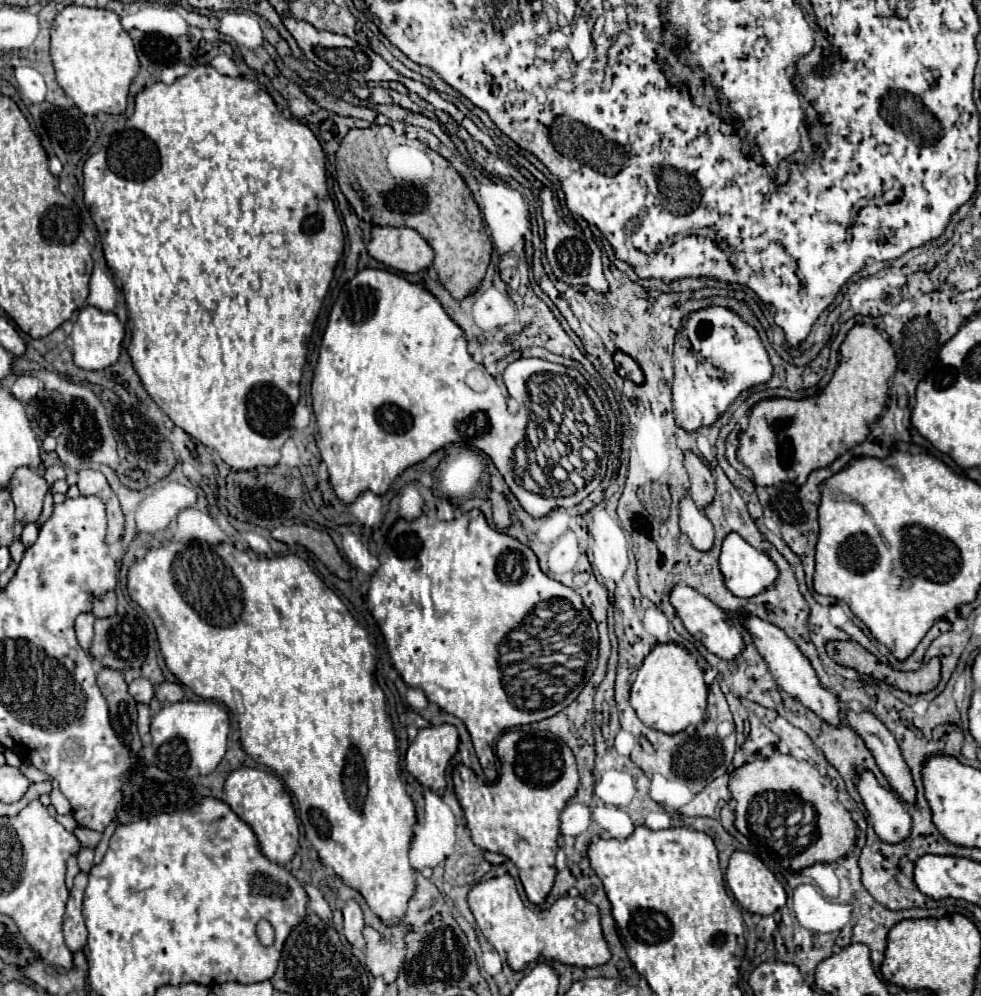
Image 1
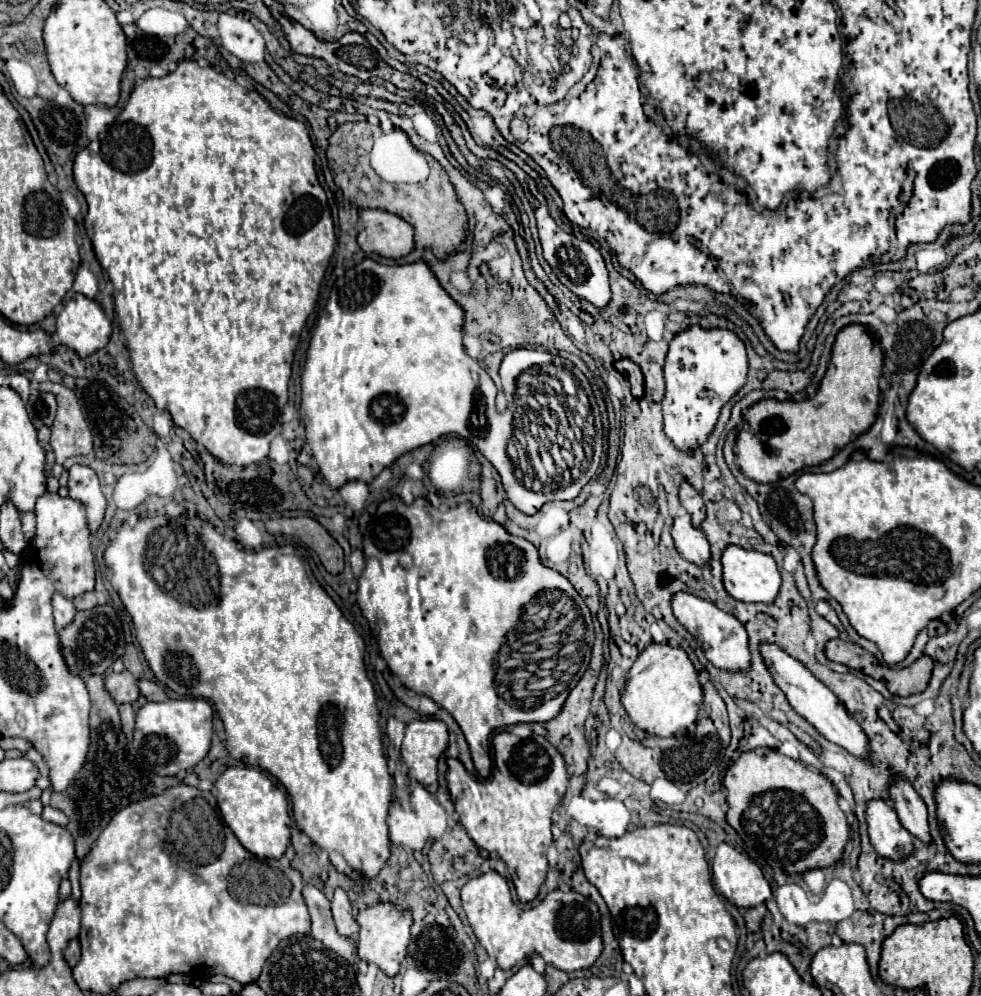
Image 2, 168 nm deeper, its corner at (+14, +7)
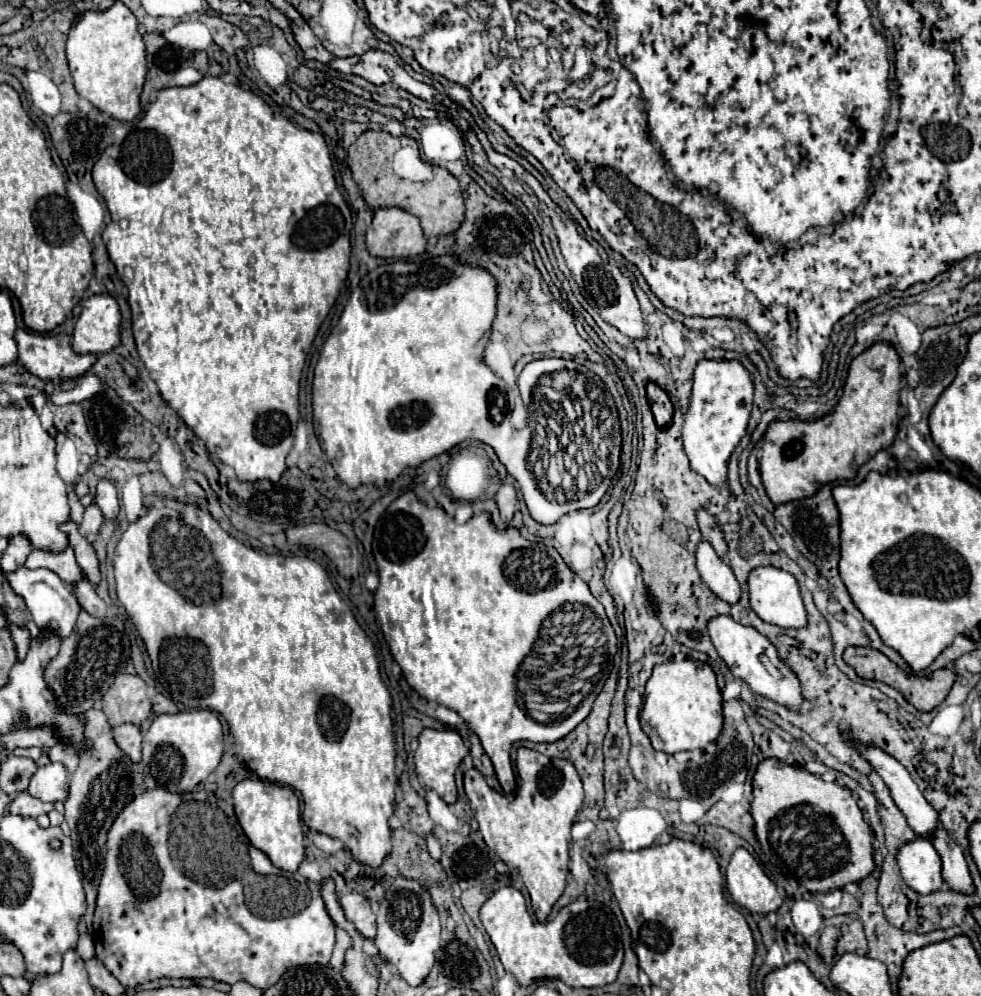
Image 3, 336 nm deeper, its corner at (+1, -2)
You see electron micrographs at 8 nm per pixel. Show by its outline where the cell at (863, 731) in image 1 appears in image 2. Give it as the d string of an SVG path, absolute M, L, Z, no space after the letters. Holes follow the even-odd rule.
M894 776L894 784L890 788L890 800L900 816L902 826L918 838L922 844L930 844L930 826L928 826L928 810L922 798L916 794L912 784L902 776Z

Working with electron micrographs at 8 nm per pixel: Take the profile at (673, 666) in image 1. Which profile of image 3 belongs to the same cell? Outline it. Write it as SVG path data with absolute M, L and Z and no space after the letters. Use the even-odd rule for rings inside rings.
M669 659L667 663L653 667L653 673L645 685L643 709L639 713L641 729L649 735L652 746L665 753L703 749L707 743L715 741L721 731L722 703L715 673L707 663L695 659Z

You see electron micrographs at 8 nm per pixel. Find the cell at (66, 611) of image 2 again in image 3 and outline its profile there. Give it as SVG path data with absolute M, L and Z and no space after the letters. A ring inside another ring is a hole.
M21 567L13 573L5 573L5 579L11 585L13 593L25 601L25 607L27 607L31 619L39 627L49 627L49 629L53 627L61 637L69 637L73 633L81 607L77 605L77 599L69 593L69 587L53 571Z

